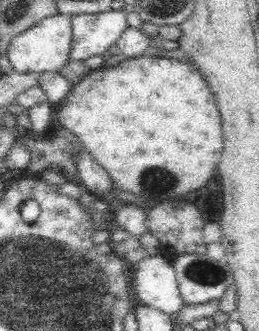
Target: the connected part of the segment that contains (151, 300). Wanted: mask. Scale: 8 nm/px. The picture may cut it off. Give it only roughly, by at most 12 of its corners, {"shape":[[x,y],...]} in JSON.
{"shape":[[172,261],[129,267],[138,303],[169,315],[184,303]]}

